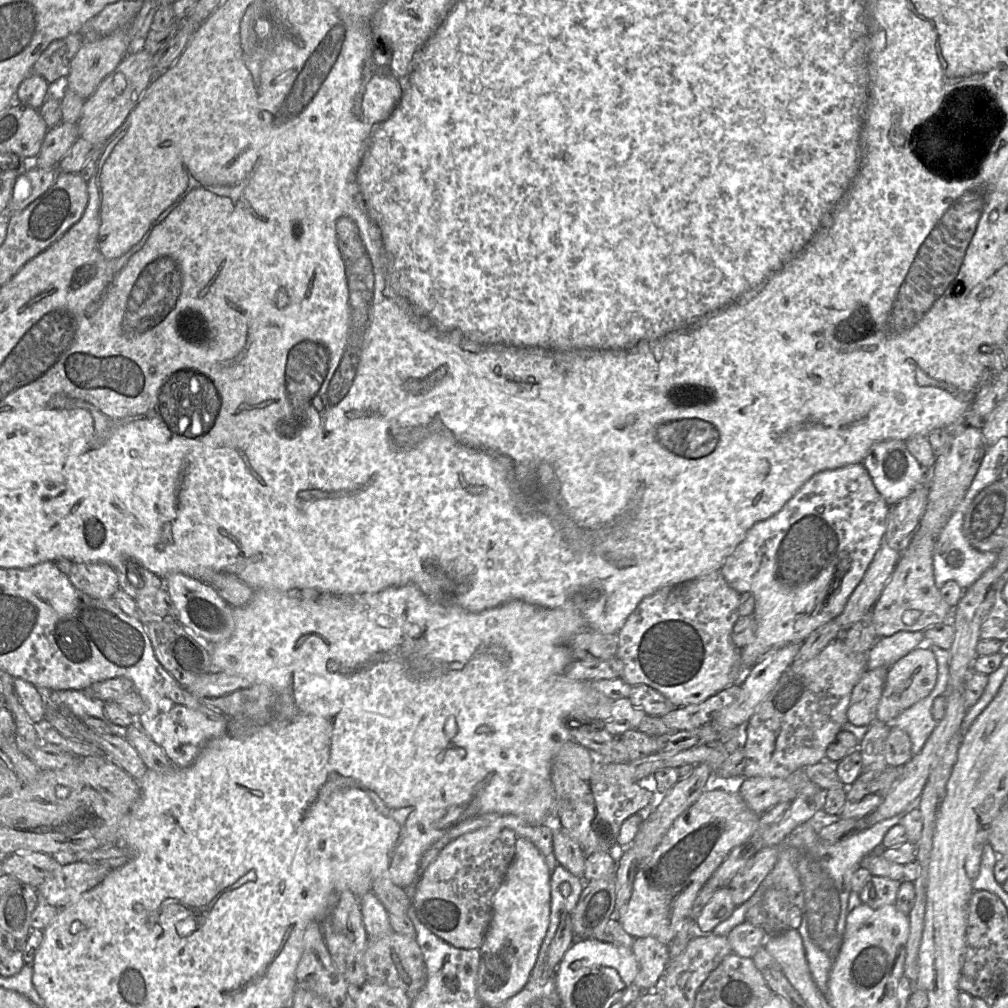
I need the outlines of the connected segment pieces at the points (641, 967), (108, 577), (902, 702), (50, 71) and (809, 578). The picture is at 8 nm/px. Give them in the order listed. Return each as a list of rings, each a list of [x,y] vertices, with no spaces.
[[[637,937],[632,951],[638,962],[633,987],[640,991],[654,990],[670,961],[668,945],[654,937]]]
[[[74,563],[68,578],[76,589],[95,599],[110,599],[119,589],[117,571],[106,563]]]
[[[921,645],[889,667],[881,699],[877,706],[876,720],[891,724],[905,709],[925,698],[937,681],[937,661],[928,645]]]
[[[80,32],[54,40],[37,59],[32,73],[42,76],[48,83],[59,78],[66,78],[70,71],[71,61],[82,44],[83,37]]]
[[[857,463],[837,469],[824,470],[815,474],[796,492],[778,513],[768,519],[757,522],[749,529],[743,541],[727,556],[720,568],[721,574],[730,587],[740,594],[750,592],[755,601],[753,616],[756,621],[756,632],[753,639],[747,645],[739,649],[740,662],[745,672],[751,669],[772,649],[788,643],[803,642],[819,626],[835,619],[843,612],[848,599],[863,579],[876,553],[884,543],[889,509],[890,505],[876,489],[866,468],[862,463]]]

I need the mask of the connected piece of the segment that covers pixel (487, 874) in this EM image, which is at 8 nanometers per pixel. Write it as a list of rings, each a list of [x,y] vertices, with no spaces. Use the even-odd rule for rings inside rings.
[[[489,826],[448,843],[420,876],[413,906],[420,921],[449,944],[480,948],[493,914],[493,898],[512,863],[518,837],[508,828]]]

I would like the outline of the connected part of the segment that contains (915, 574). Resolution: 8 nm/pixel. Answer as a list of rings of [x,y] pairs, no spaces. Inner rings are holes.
[[[924,536],[915,546],[902,551],[902,556],[872,608],[872,620],[879,638],[891,636],[900,631],[924,632],[930,626],[947,623],[953,616],[954,608],[941,596],[933,575],[933,553],[936,540]]]

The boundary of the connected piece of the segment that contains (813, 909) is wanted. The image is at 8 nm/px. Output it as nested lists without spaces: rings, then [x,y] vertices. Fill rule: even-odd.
[[[823,809],[817,811],[811,819],[798,825],[780,843],[778,859],[771,872],[754,894],[736,906],[731,916],[719,923],[712,933],[727,936],[734,927],[745,921],[745,914],[749,908],[761,903],[766,890],[785,890],[792,906],[801,910],[802,920],[797,930],[802,938],[812,978],[826,996],[828,976],[842,945],[847,914],[862,904],[859,894],[851,891],[851,878],[860,867],[861,861],[882,843],[888,830],[900,823],[903,814],[879,821],[837,842],[828,843],[820,840],[819,832],[828,823],[840,818],[838,815],[827,815]]]

